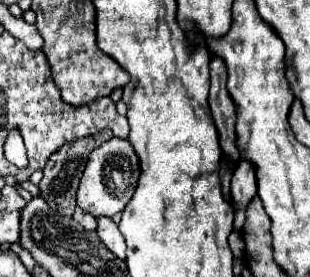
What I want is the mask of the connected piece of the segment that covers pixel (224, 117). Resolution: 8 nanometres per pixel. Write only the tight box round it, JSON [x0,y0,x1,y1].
[209,57,239,163]

